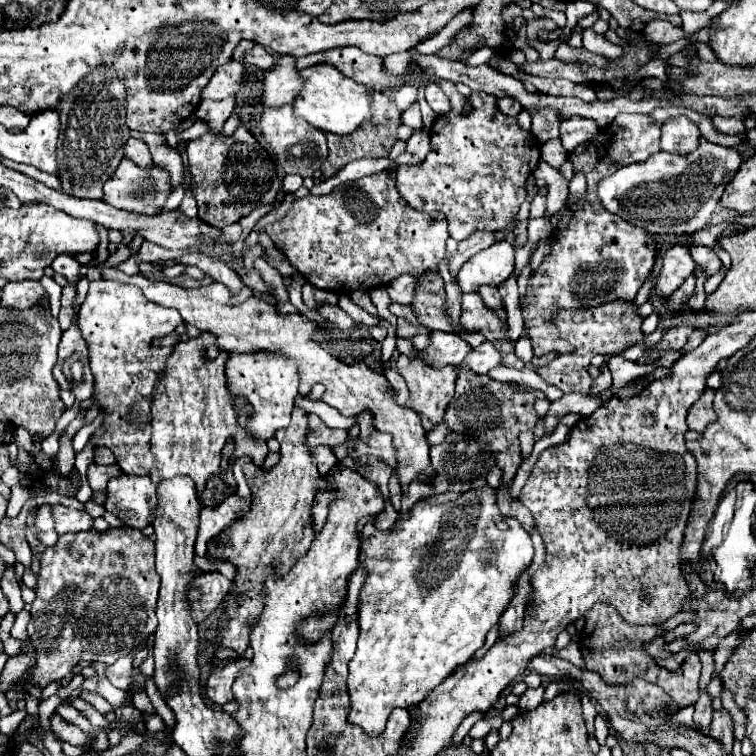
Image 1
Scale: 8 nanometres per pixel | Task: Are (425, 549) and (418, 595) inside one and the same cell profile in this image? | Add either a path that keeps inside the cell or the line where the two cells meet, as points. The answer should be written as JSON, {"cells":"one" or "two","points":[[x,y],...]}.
{"cells":"one","points":[[405,572]]}

